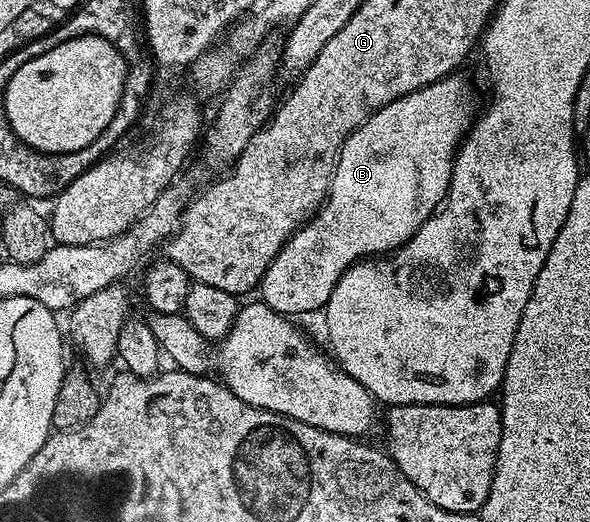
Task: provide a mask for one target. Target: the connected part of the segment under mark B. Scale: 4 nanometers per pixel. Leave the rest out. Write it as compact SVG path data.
M453 74L382 106L368 117L366 123L359 124L340 148L330 191L322 207L289 237L260 279L258 292L264 295L261 296L263 303L289 318L296 318L299 312L323 309L347 268L353 267L361 258L392 254L403 248L426 219L425 213L420 213L424 204L428 208L436 203L439 205L447 193L456 153L473 123L468 88L460 74Z

